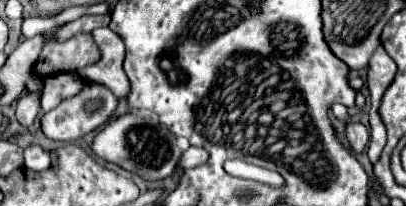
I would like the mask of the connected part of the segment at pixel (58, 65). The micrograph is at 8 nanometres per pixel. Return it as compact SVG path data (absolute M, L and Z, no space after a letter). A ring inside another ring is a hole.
M80 33L66 43L48 43L34 65L36 75L46 77L52 71L78 71L100 59L92 35Z

